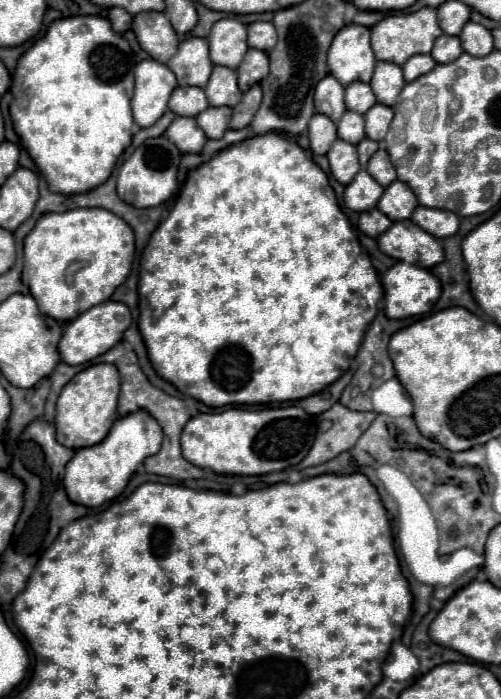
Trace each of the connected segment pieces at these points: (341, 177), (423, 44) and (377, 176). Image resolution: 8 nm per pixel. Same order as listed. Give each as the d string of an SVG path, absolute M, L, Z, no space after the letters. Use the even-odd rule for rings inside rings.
M336 140L330 148L330 152L326 154L330 160L330 170L332 176L340 182L340 184L350 184L356 176L356 172L360 172L360 164L358 164L358 156L356 156L356 146L348 144L344 140Z
M422 8L412 14L390 14L382 18L372 30L372 48L376 60L386 60L402 66L414 54L430 54L434 40L442 34L434 8Z
M380 148L376 152L376 156L372 156L372 160L368 162L368 174L380 184L380 186L388 186L392 184L392 180L396 180L396 170L388 158L388 152L384 148Z

